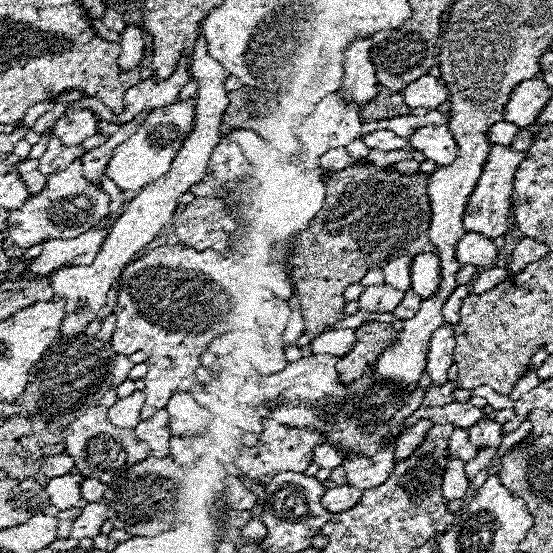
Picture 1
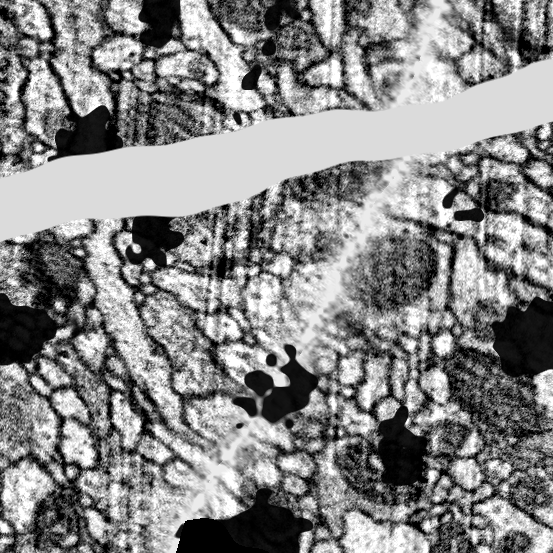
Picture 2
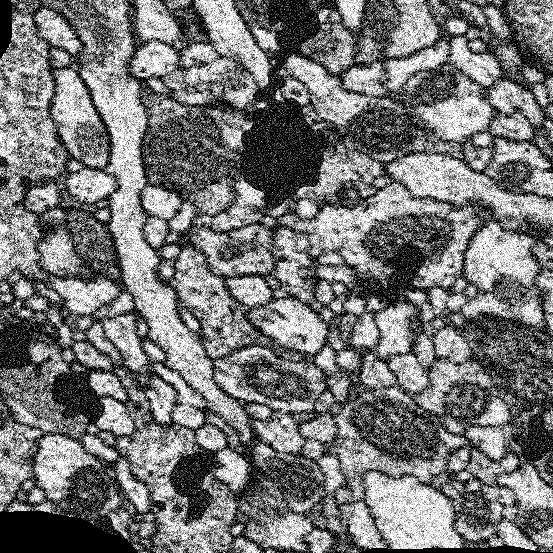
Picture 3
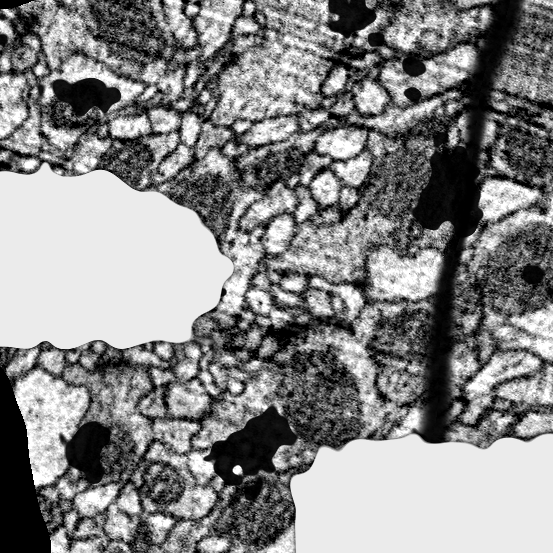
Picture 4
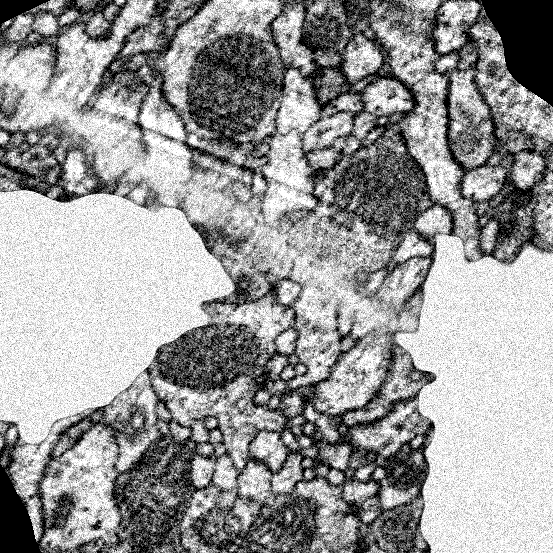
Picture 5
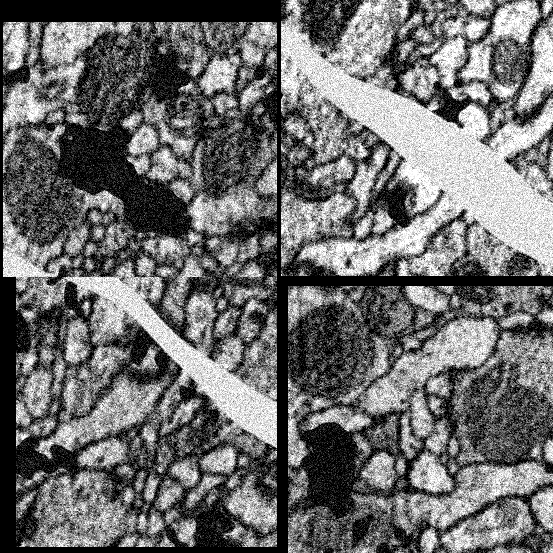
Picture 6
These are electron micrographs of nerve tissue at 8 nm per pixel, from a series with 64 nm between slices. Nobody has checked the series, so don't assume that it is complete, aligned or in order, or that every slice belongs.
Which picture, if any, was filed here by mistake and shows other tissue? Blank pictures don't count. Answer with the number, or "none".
none

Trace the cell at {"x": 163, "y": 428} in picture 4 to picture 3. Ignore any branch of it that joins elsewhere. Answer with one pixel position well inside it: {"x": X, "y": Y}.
{"x": 412, "y": 378}

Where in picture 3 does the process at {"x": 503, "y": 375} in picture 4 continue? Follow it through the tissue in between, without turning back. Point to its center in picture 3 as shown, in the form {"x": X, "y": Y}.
{"x": 485, "y": 69}

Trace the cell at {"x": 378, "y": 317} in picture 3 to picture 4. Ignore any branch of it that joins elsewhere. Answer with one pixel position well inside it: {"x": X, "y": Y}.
{"x": 189, "y": 400}

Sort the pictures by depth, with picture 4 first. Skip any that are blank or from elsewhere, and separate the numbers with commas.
4, 1, 6, 5, 2, 3

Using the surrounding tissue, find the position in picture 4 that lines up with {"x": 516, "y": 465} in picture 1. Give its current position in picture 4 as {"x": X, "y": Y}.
{"x": 138, "y": 66}

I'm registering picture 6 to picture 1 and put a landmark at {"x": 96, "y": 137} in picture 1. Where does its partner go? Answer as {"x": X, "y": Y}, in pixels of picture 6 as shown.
{"x": 432, "y": 98}

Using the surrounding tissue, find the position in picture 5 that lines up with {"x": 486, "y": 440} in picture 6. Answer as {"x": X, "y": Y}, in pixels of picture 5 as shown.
{"x": 391, "y": 164}

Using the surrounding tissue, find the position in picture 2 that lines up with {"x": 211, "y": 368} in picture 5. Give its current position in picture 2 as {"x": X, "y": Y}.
{"x": 388, "y": 288}

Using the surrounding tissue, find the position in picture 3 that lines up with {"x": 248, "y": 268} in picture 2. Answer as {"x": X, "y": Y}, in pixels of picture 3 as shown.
{"x": 271, "y": 218}

